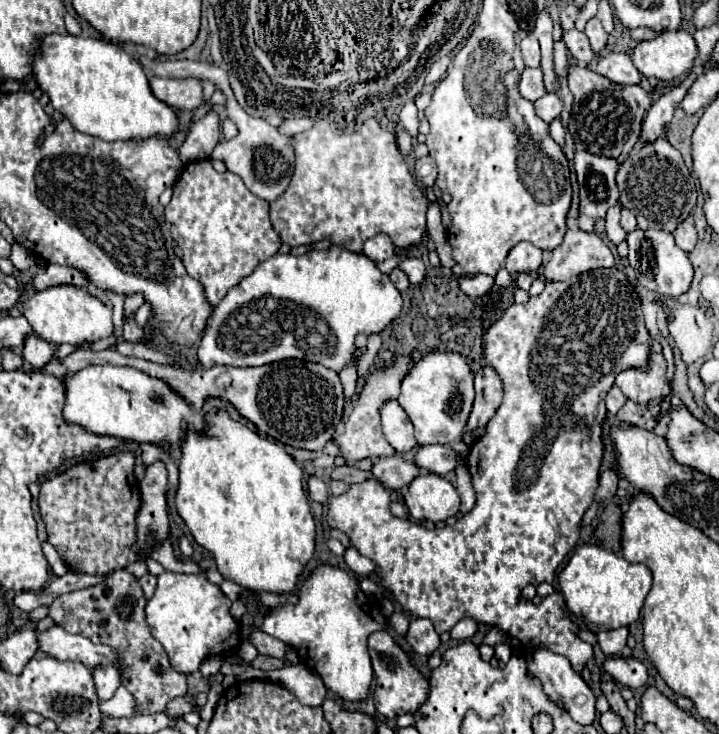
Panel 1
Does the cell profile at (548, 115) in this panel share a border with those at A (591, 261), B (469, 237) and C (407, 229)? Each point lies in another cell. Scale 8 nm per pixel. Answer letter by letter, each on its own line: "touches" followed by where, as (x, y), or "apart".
A: apart
B: touches (538, 115)
C: apart

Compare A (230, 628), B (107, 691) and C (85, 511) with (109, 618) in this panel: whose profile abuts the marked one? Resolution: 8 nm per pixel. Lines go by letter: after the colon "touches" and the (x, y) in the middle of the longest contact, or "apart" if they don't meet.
A: touches (159, 642)
B: touches (120, 675)
C: touches (116, 569)

